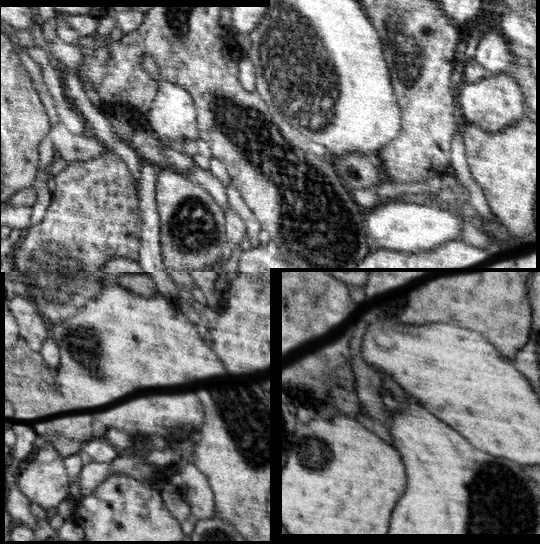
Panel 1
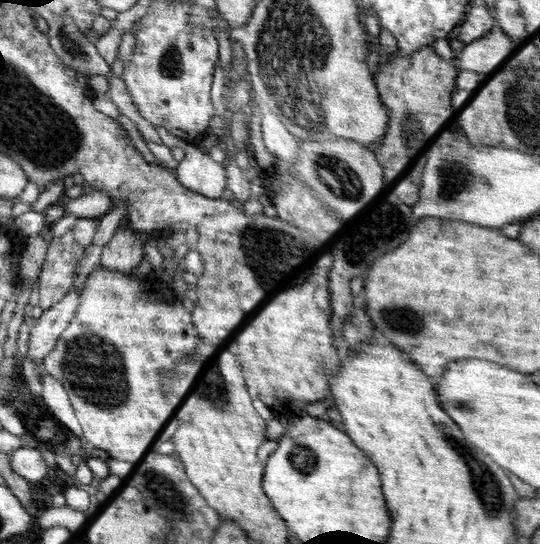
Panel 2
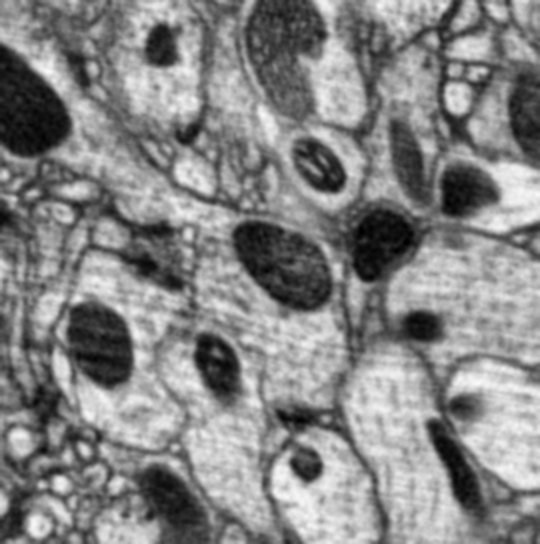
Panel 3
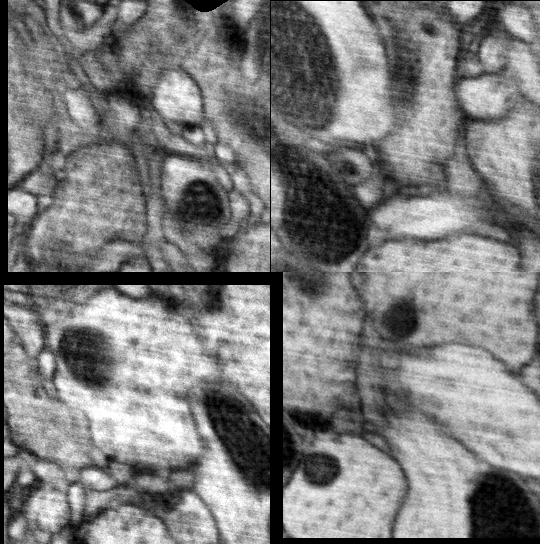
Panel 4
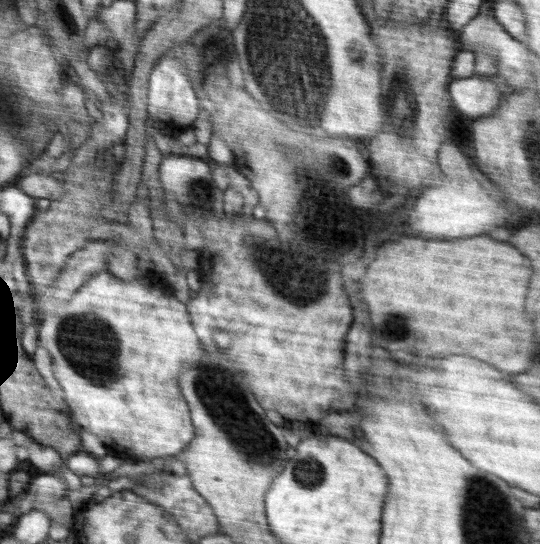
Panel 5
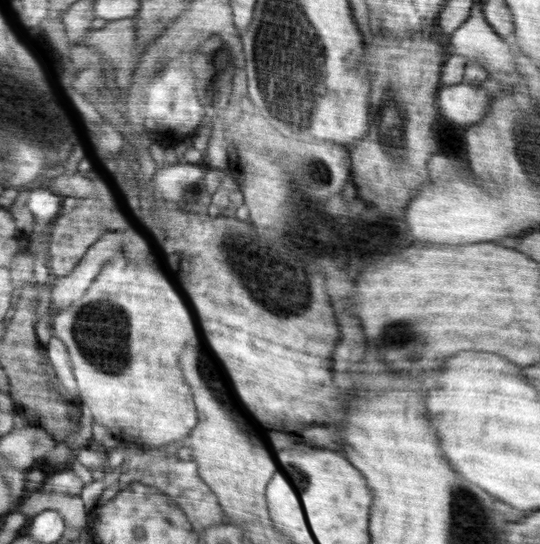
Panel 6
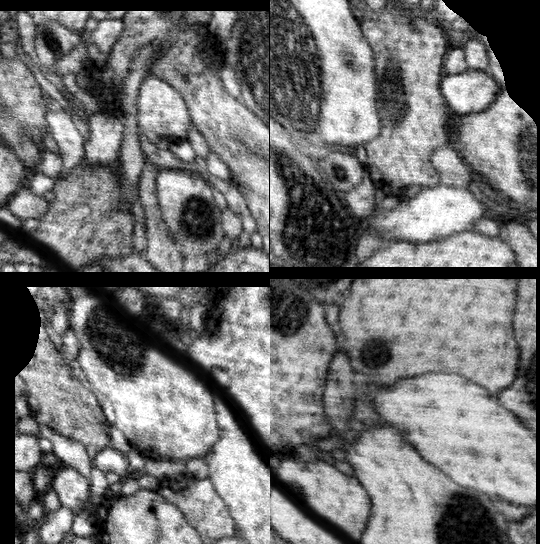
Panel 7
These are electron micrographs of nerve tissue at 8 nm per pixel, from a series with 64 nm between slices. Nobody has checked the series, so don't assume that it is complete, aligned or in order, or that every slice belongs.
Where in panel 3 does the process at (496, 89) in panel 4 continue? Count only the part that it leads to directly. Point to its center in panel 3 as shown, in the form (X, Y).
(458, 97)

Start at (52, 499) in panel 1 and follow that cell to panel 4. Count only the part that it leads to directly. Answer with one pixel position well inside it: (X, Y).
(48, 507)

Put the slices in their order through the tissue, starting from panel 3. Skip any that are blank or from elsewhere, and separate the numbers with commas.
3, 2, 6, 5, 7, 4, 1

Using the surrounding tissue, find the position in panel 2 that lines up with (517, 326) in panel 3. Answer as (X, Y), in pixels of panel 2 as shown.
(511, 331)

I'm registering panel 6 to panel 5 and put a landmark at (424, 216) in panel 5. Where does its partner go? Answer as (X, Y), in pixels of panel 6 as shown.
(415, 226)

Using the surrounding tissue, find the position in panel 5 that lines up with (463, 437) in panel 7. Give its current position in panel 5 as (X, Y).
(479, 421)

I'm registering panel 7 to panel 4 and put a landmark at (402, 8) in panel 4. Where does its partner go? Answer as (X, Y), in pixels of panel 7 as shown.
(391, 9)

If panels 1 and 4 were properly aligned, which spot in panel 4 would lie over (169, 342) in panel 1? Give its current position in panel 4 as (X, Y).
(163, 341)

